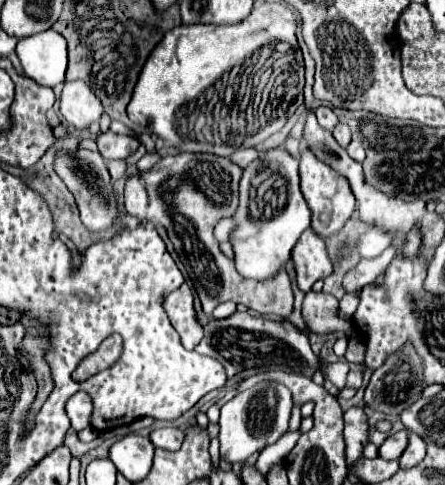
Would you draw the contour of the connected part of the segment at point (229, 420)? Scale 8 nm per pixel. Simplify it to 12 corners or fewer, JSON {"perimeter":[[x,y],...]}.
{"perimeter":[[261,381],[221,407],[221,459],[245,463],[289,425],[291,391]]}

